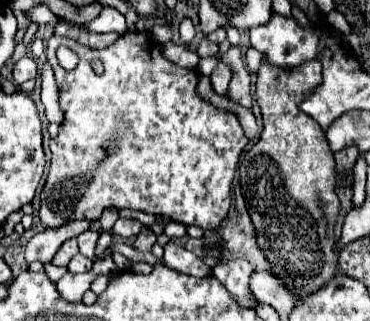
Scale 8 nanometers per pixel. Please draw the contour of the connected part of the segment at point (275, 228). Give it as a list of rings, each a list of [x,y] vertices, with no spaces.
[[[264,60],[256,80],[256,102],[262,112],[264,130],[260,134],[260,140],[248,150],[248,154],[244,154],[244,160],[240,162],[240,188],[256,230],[258,248],[264,252],[270,264],[270,272],[282,280],[282,284],[292,292],[296,300],[308,298],[320,288],[324,288],[336,276],[338,266],[334,254],[334,224],[340,212],[340,198],[336,194],[336,164],[322,128],[300,110],[300,104],[320,84],[322,64],[318,60],[304,62],[302,66],[296,66],[292,70],[270,66],[270,62]]]

